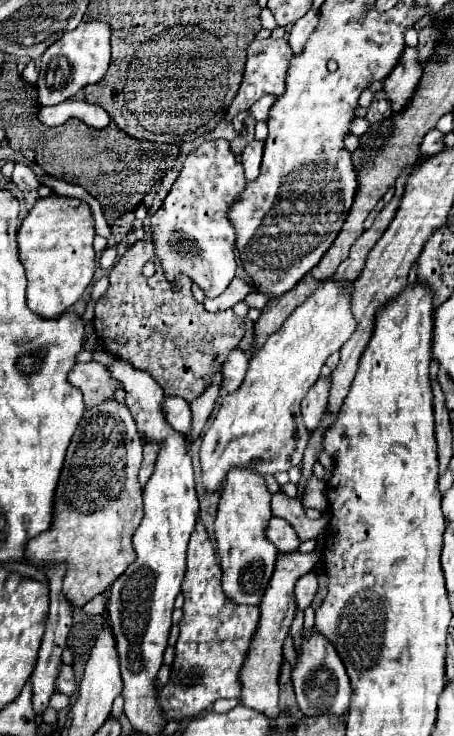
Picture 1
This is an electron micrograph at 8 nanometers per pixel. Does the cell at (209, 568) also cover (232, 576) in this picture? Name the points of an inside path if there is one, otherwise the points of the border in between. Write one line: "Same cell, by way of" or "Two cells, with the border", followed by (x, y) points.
Two cells, with the border (215, 544), (215, 550), (222, 569), (222, 588), (225, 595), (235, 603), (259, 606)

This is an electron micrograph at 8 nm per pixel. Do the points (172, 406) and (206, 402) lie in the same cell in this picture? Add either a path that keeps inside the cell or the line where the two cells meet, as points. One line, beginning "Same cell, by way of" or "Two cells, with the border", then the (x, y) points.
Two cells, with the border (186, 432), (190, 430), (190, 426), (192, 423), (192, 413), (189, 407), (189, 403)

